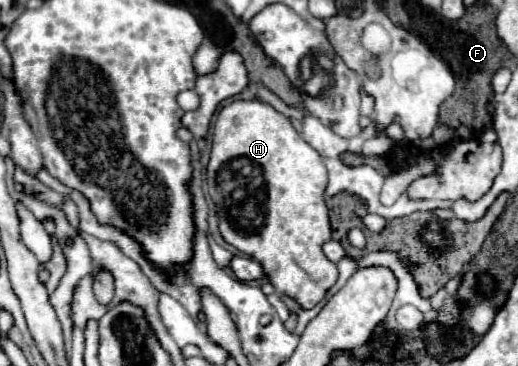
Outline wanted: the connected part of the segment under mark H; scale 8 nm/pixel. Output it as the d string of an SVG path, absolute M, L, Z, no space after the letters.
M234 100L224 106L214 122L212 152L208 162L208 192L216 204L218 228L222 238L236 250L262 264L266 278L276 292L290 296L302 310L314 308L336 284L338 268L330 262L322 246L332 238L324 190L328 184L322 156L294 130L290 120L260 100Z

